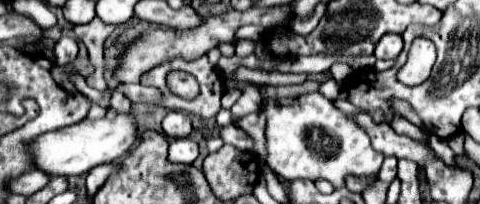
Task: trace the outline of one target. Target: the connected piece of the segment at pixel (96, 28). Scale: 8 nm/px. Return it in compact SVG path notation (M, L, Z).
M94 18L92 22L82 24L82 26L74 26L76 38L80 38L86 44L86 48L90 52L90 62L96 68L102 68L102 44L114 30L116 30L116 26L104 24L100 18Z

